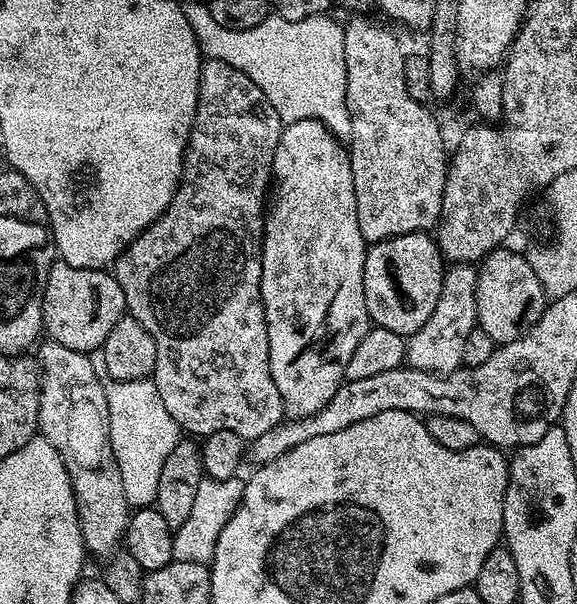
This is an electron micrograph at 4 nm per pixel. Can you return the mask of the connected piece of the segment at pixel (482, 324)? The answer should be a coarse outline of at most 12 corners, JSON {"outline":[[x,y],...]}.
{"outline":[[493,249],[477,269],[477,323],[494,346],[547,304],[528,256]]}

